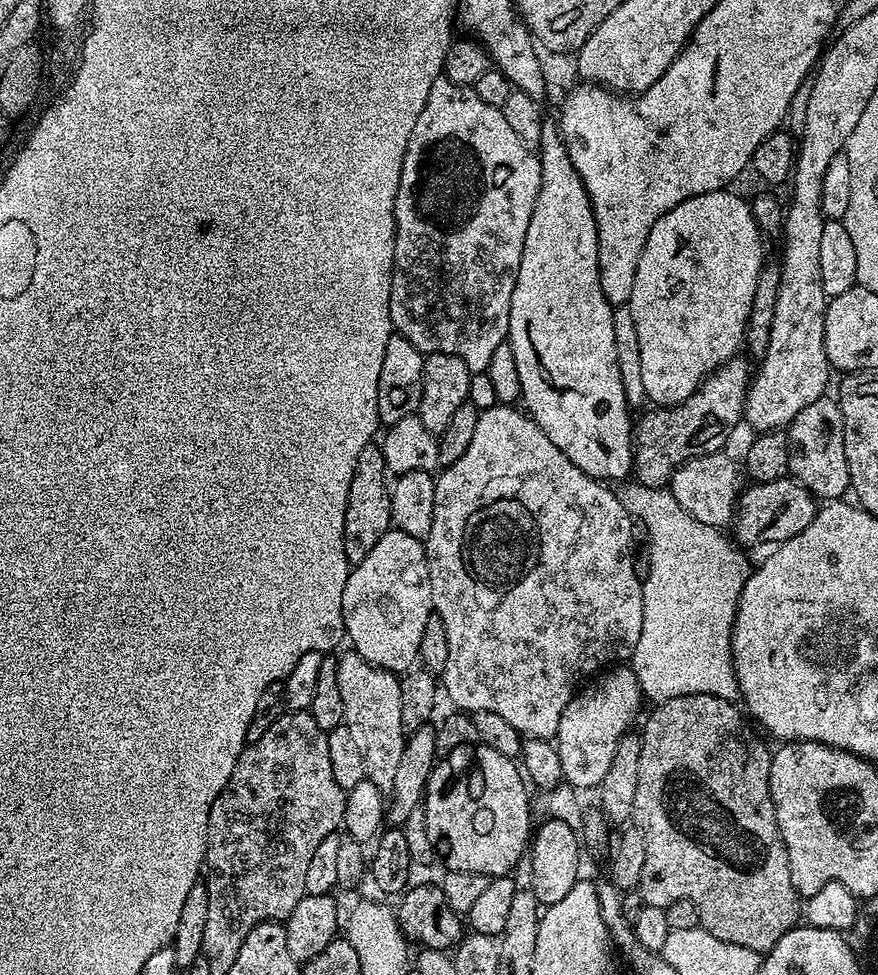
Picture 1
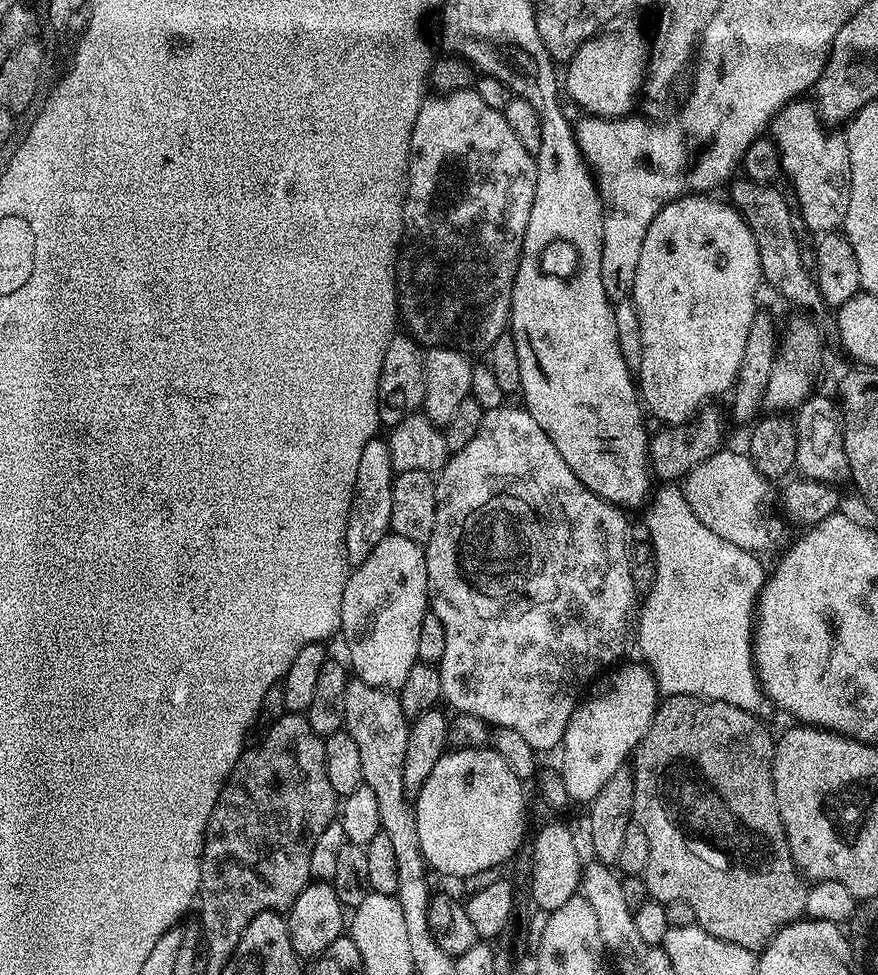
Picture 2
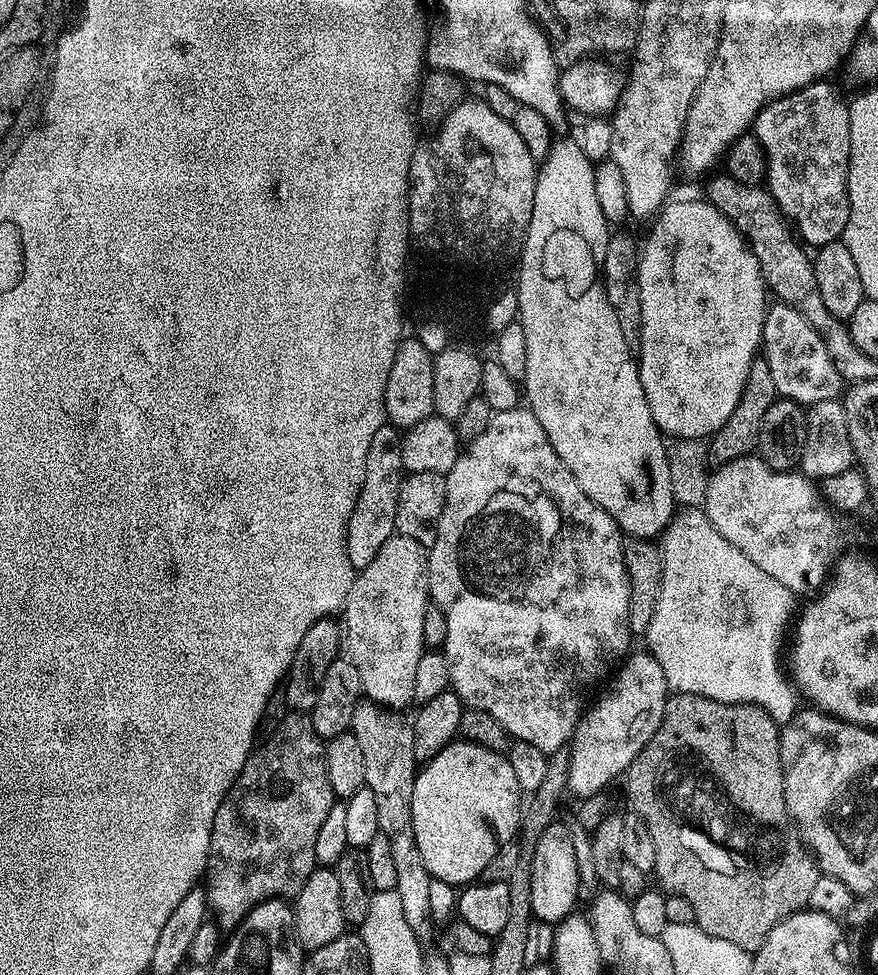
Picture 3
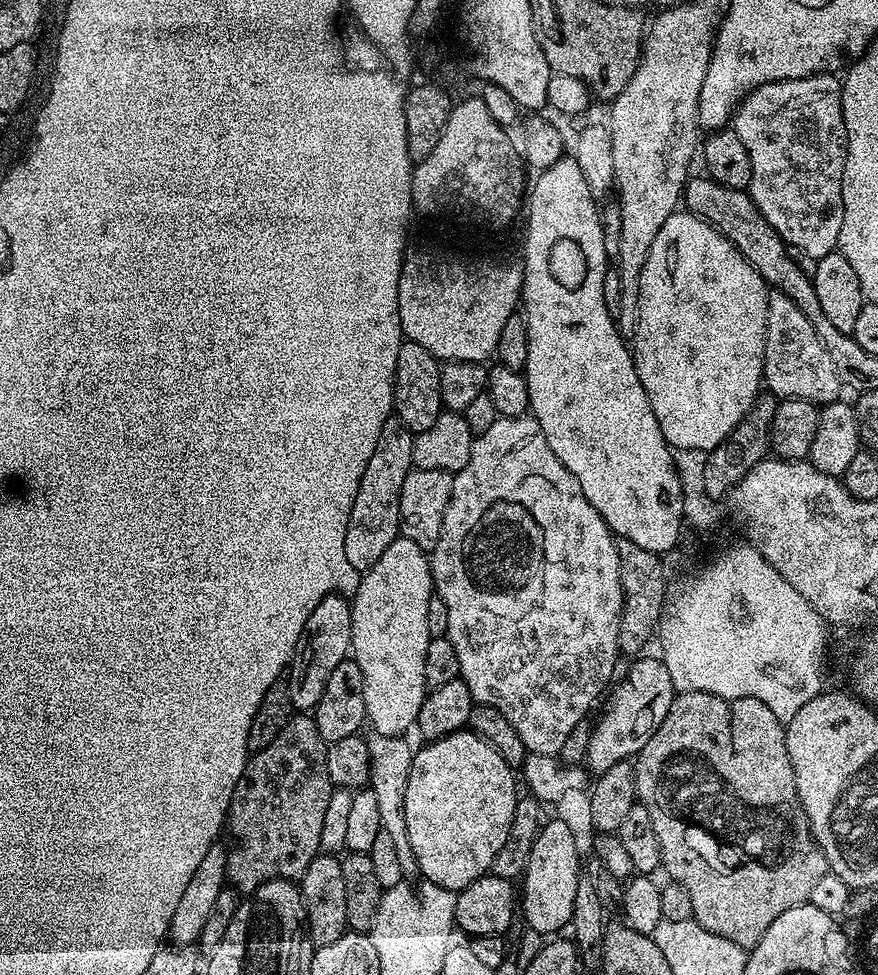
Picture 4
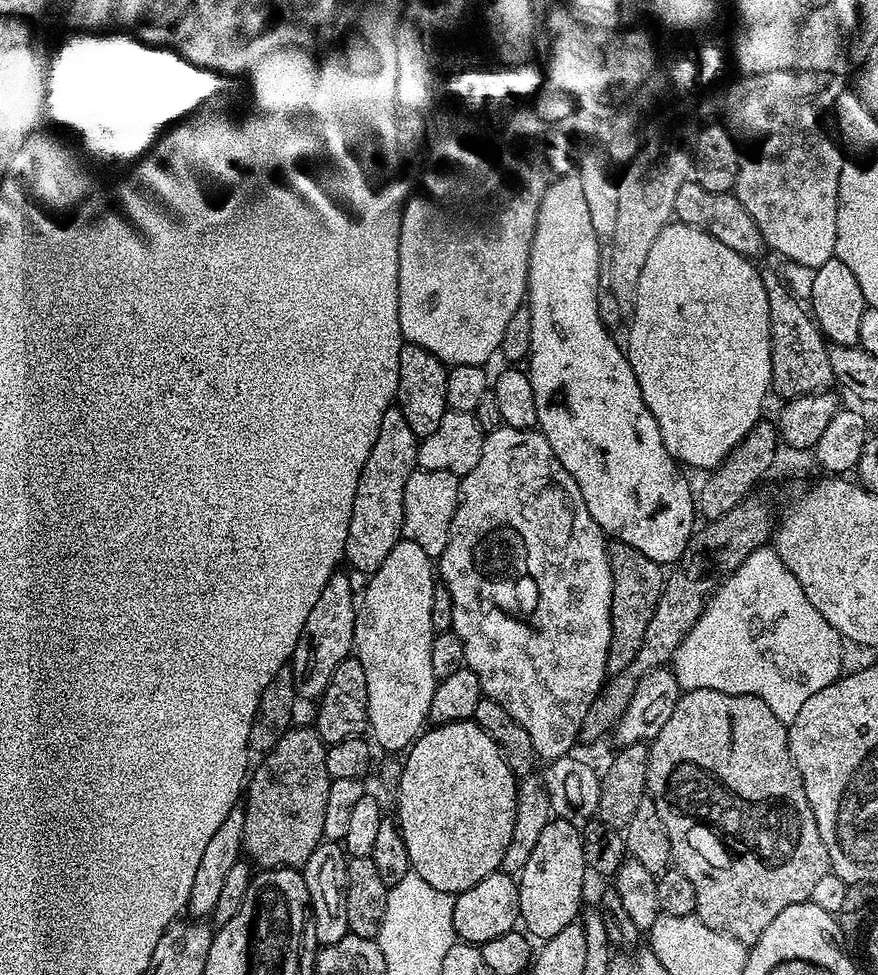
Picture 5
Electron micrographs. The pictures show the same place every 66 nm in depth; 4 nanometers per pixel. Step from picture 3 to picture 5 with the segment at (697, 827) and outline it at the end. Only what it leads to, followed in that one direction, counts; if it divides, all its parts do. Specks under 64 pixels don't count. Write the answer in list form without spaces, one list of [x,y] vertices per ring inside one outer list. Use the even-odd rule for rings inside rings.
[[[690,688],[681,695],[680,701],[674,706],[674,714],[666,721],[666,726],[658,730],[658,734],[650,742],[648,751],[648,783],[647,795],[658,810],[658,818],[662,818],[662,826],[666,826],[666,834],[670,838],[672,864],[694,885],[696,898],[695,915],[710,926],[710,930],[718,930],[718,934],[726,934],[745,946],[751,946],[760,941],[766,926],[786,910],[786,906],[807,904],[814,894],[814,886],[830,870],[826,842],[822,842],[822,834],[818,834],[818,822],[814,822],[814,810],[806,798],[806,790],[802,782],[802,774],[798,774],[798,766],[790,754],[788,745],[788,725],[780,720],[778,714],[762,698],[746,694],[726,694],[722,690],[706,690],[705,688]]]

